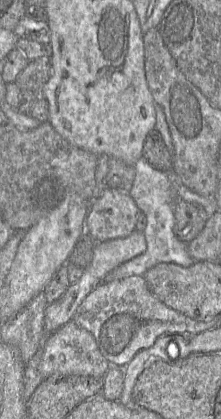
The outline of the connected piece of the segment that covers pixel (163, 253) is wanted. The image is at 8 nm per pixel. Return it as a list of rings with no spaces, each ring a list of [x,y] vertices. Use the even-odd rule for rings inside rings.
[[[144,157],[134,165],[135,177],[129,195],[135,201],[138,209],[146,217],[143,234],[146,239],[146,251],[131,260],[122,263],[112,270],[104,282],[120,280],[130,276],[142,276],[146,271],[160,263],[173,263],[184,268],[192,266],[196,261],[188,252],[188,244],[179,240],[175,234],[174,207],[178,198],[173,194],[173,188],[168,173],[153,168]]]

